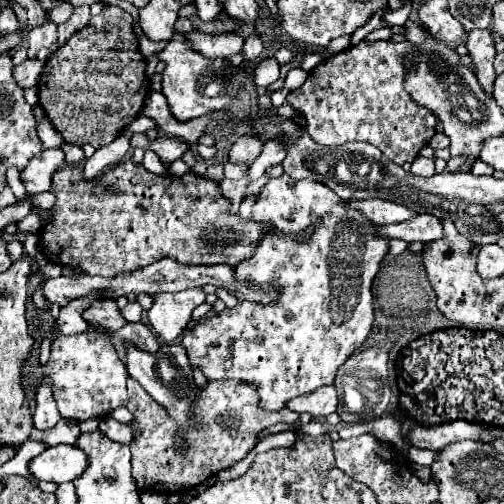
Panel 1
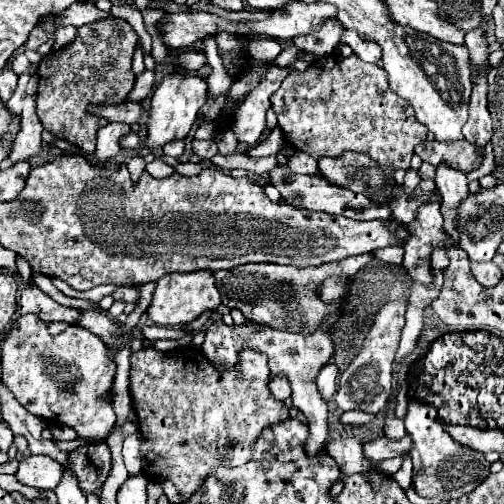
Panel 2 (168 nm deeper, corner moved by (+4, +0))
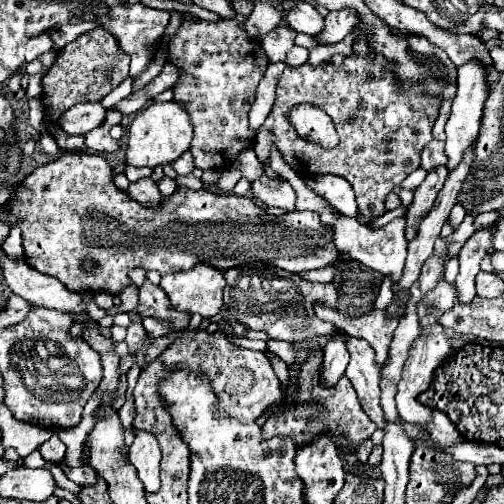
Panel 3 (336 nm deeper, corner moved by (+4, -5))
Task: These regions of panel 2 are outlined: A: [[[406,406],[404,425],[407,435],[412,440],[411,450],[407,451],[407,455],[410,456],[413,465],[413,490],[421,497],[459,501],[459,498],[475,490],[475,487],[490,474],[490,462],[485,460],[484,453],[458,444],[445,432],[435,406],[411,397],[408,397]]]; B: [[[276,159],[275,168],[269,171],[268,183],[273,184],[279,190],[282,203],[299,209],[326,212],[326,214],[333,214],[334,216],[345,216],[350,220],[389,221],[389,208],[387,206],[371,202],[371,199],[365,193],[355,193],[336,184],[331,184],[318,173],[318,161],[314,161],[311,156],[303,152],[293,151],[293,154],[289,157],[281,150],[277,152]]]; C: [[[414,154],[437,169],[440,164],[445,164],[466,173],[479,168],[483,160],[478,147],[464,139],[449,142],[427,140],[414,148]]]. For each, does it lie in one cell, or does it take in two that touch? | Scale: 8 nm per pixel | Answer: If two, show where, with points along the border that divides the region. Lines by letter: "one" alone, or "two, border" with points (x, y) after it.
A: one
B: two, border (289, 157), (287, 164), (294, 172), (318, 174)
C: one

